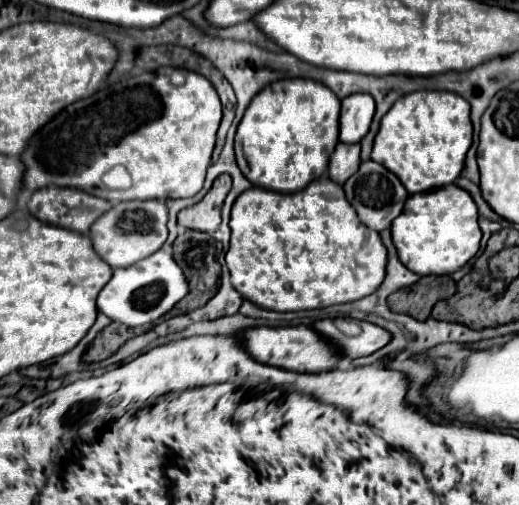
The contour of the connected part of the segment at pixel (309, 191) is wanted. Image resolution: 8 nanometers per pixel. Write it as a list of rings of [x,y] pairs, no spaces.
[[[319,179],[297,193],[273,193],[253,187],[241,193],[231,209],[231,243],[227,251],[227,267],[233,287],[251,303],[269,311],[305,311],[337,303],[357,301],[373,293],[387,265],[387,251],[377,231],[367,229],[355,209],[347,203],[343,187],[331,179]]]

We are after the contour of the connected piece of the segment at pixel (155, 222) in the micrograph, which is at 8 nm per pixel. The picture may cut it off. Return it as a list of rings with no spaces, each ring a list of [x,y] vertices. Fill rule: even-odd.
[[[149,199],[149,201],[123,201],[113,205],[95,225],[91,225],[91,241],[97,251],[97,255],[115,267],[129,267],[135,261],[141,261],[143,257],[149,257],[151,253],[159,251],[163,243],[167,241],[167,207],[161,199]]]

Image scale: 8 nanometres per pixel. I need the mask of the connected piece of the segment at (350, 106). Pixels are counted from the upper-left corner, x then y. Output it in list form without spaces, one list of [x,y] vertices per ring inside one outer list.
[[[355,93],[341,101],[339,139],[343,143],[359,143],[369,131],[375,115],[375,101],[367,93]]]

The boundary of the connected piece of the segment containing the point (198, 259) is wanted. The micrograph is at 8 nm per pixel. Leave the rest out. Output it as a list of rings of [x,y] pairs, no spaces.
[[[189,229],[187,233],[183,233],[183,235],[175,241],[173,249],[175,249],[173,257],[175,257],[175,261],[179,263],[179,267],[183,269],[183,273],[187,275],[189,285],[191,285],[187,297],[171,311],[171,315],[181,315],[181,313],[189,313],[189,311],[193,311],[193,309],[203,307],[203,305],[217,293],[217,289],[219,289],[219,275],[221,275],[221,267],[219,267],[219,263],[217,263],[217,253],[221,251],[221,243],[217,243],[217,241],[215,241],[213,237],[209,237],[207,233],[191,231],[191,229]]]

